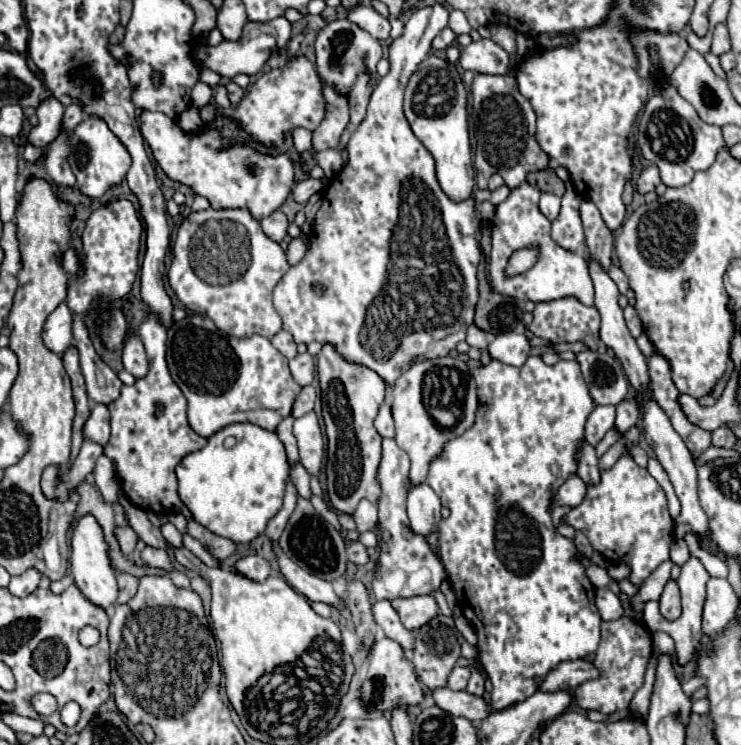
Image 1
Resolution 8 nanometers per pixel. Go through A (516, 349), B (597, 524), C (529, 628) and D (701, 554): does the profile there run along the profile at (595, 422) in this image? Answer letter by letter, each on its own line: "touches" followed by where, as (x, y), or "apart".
A: apart
B: apart
C: touches (585, 422)
D: apart

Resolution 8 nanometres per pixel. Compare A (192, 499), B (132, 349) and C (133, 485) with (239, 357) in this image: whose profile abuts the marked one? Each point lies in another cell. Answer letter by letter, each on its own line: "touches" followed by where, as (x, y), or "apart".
A: touches (242, 422)
B: apart
C: touches (179, 388)

